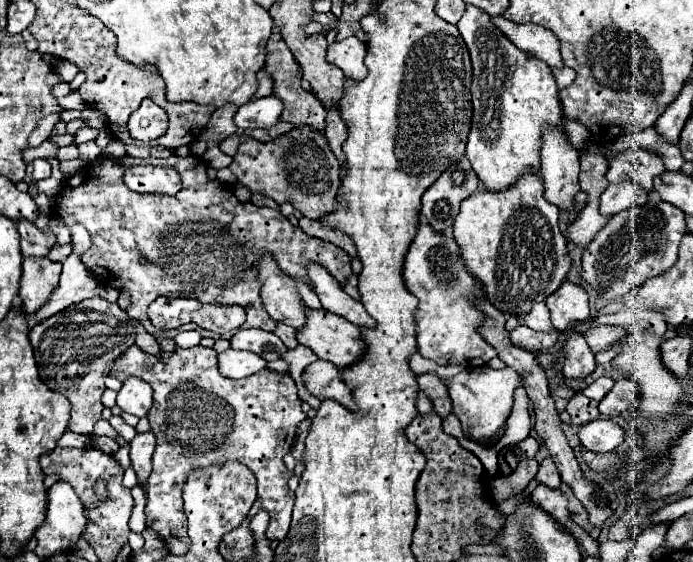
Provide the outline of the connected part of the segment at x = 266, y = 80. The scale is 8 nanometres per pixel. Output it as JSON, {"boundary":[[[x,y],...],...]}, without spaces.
{"boundary":[[[259,71],[257,73],[257,91],[253,97],[267,97],[273,93],[273,83],[271,83],[271,77],[267,75],[267,71]]]}

